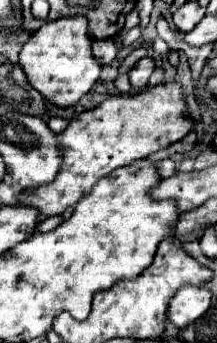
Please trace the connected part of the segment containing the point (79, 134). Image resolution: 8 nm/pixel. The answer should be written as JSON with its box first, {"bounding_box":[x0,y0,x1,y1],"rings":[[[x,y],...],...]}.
{"bounding_box":[17,82,193,222],"rings":[[[173,82],[155,86],[137,96],[111,96],[101,106],[81,112],[69,122],[67,130],[57,136],[57,150],[63,156],[63,164],[55,180],[19,194],[17,204],[39,210],[37,222],[63,214],[67,206],[75,206],[81,196],[89,194],[99,178],[111,174],[115,168],[129,166],[139,158],[147,158],[149,154],[179,142],[189,128],[193,128],[193,120],[181,116],[183,110],[187,110],[187,104],[183,100],[181,84]]]}

